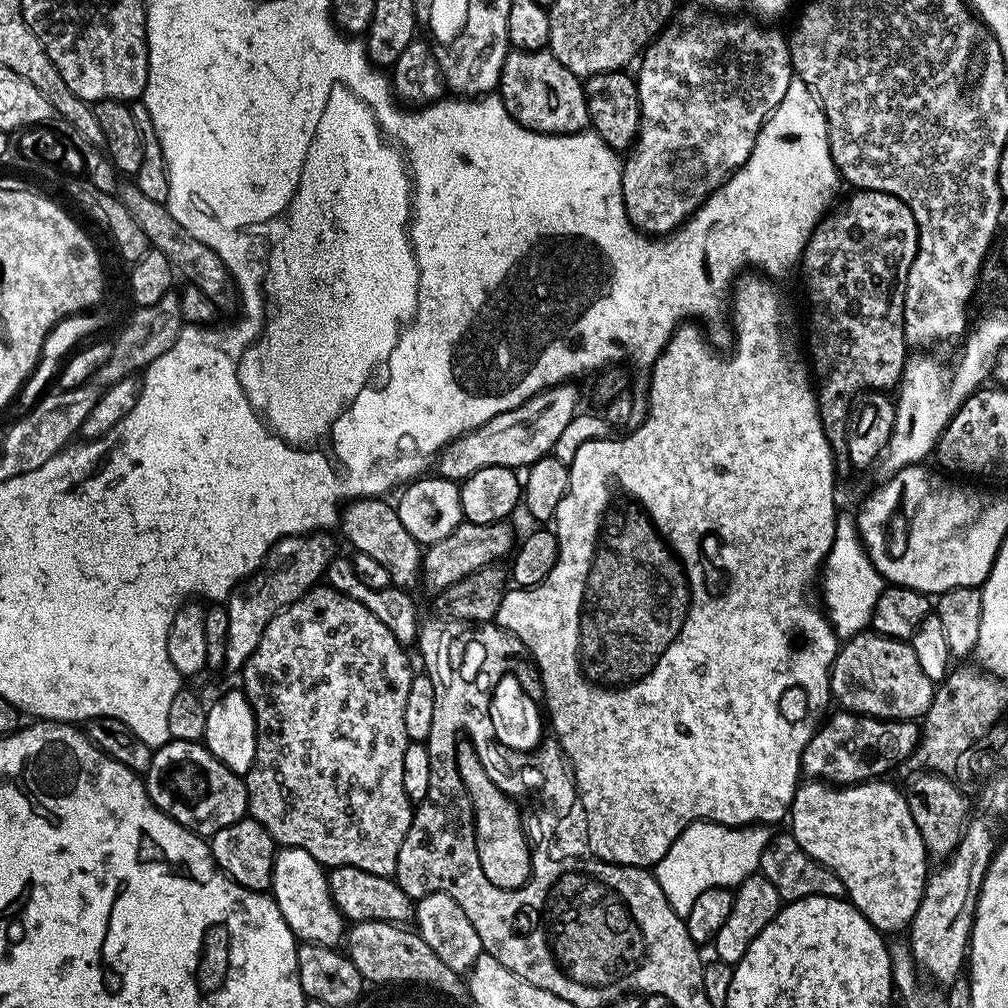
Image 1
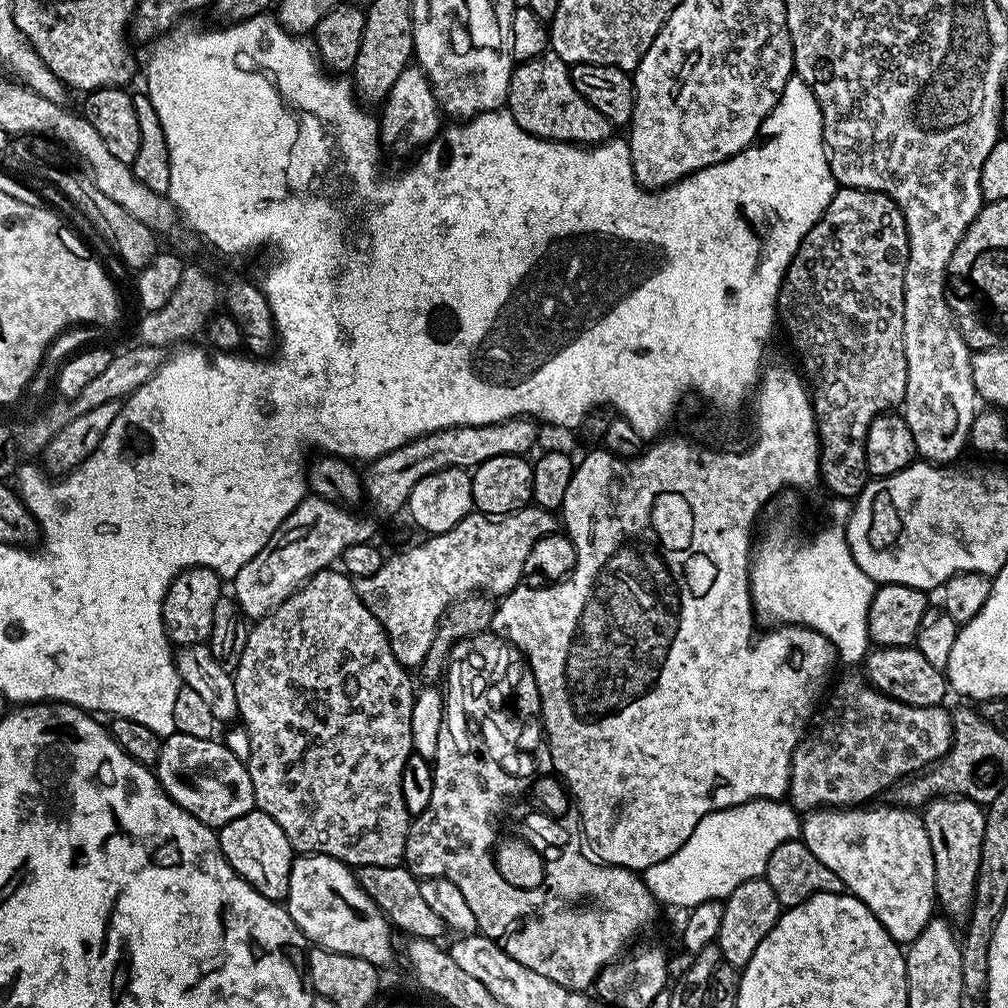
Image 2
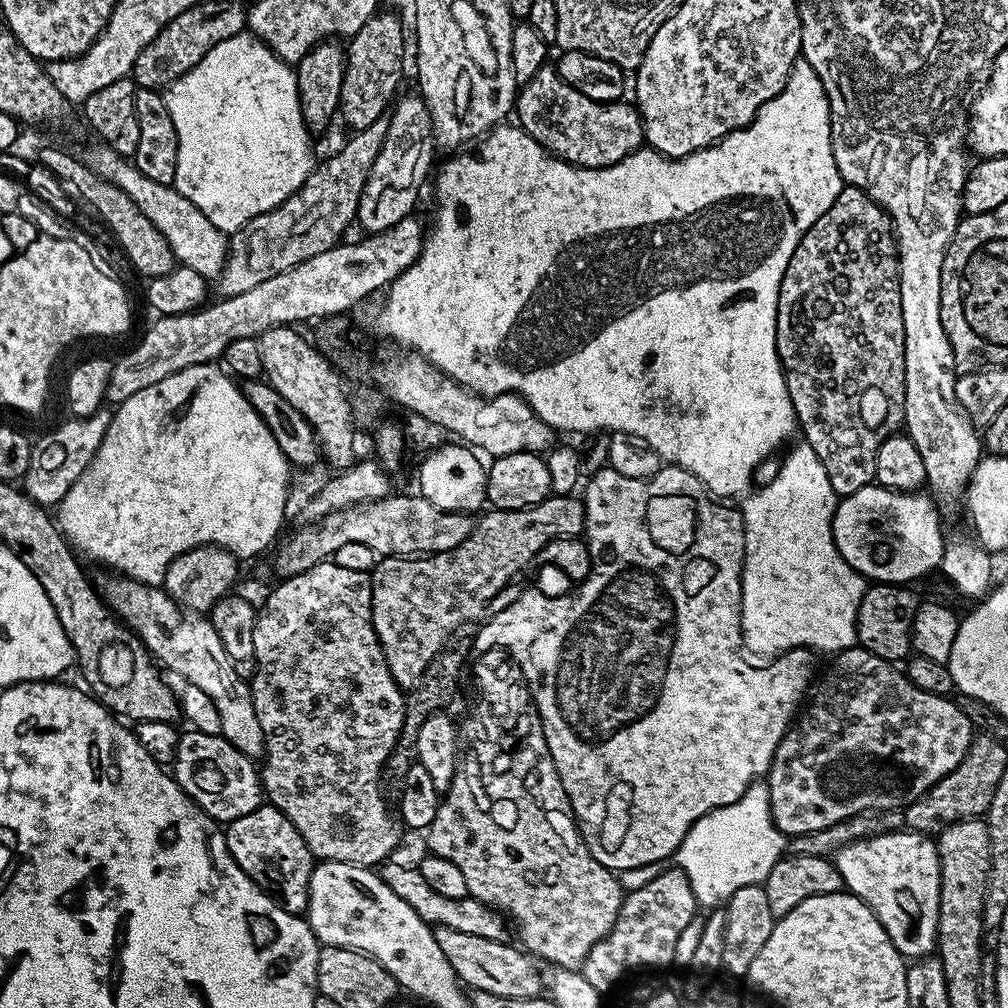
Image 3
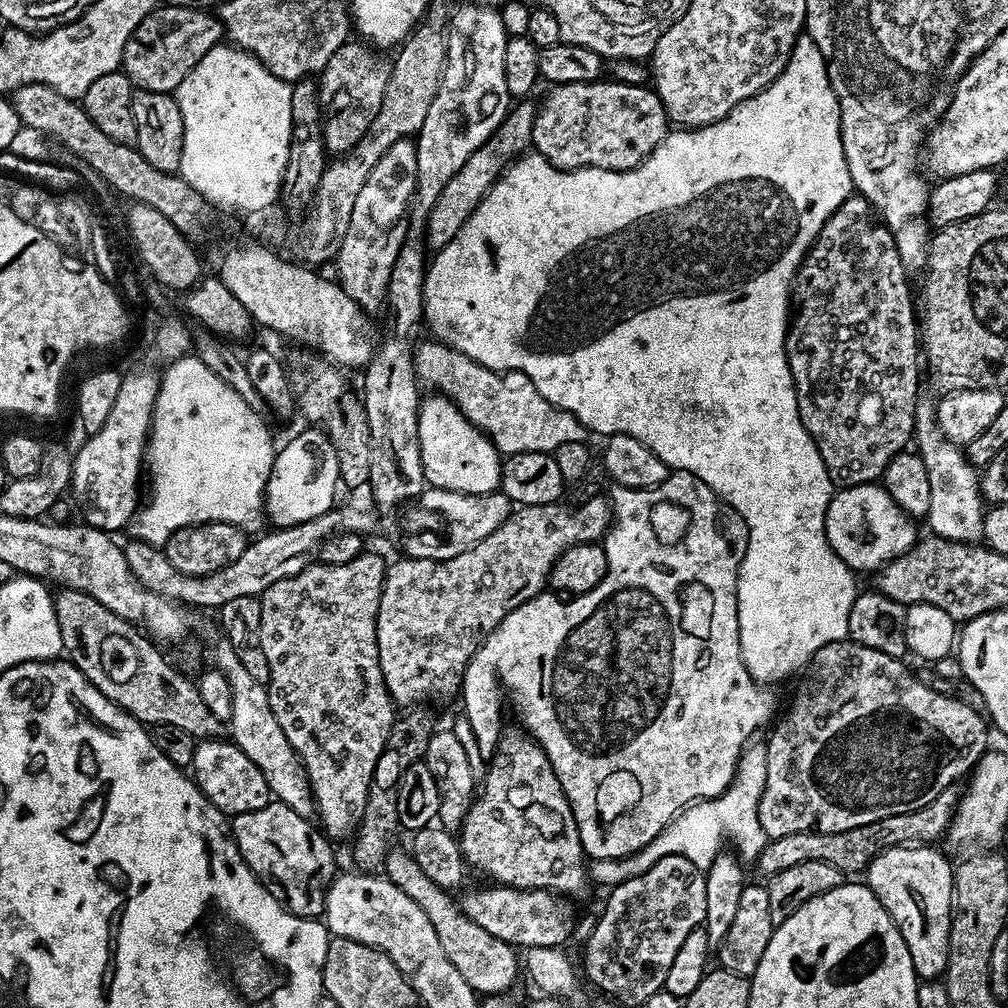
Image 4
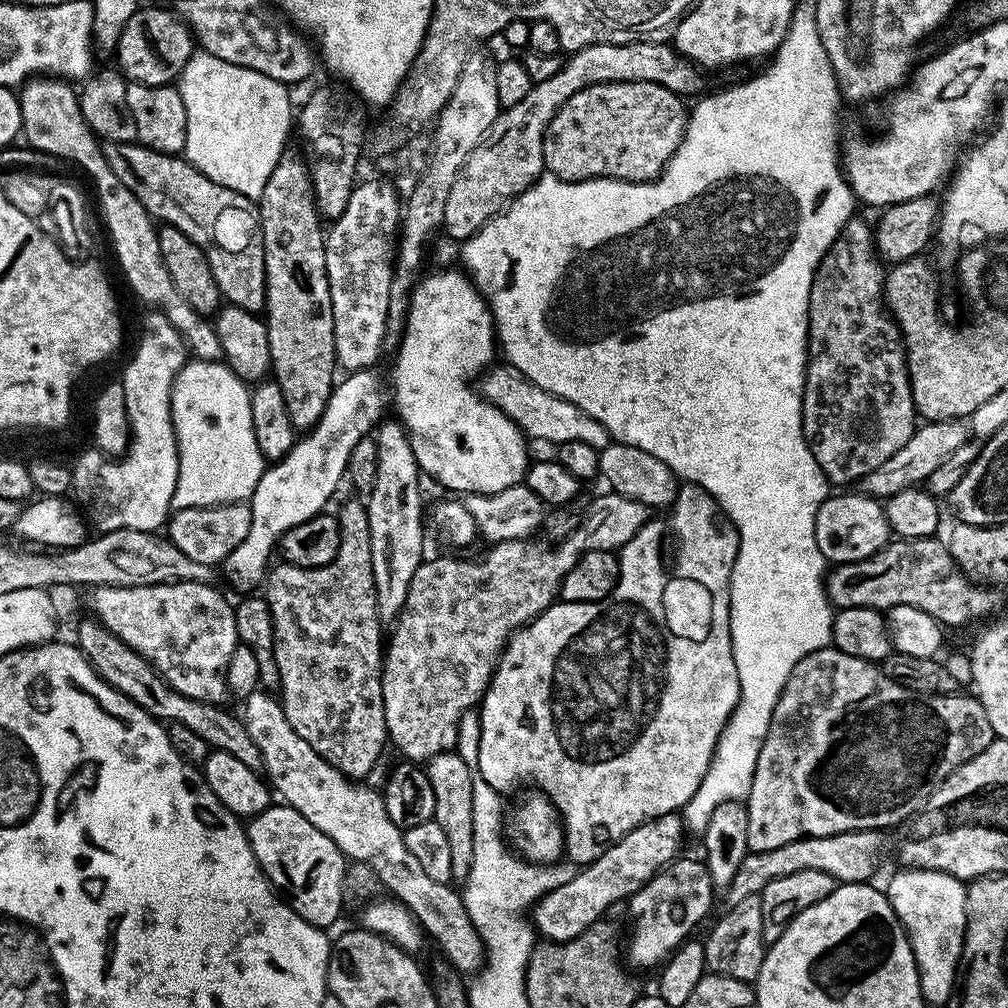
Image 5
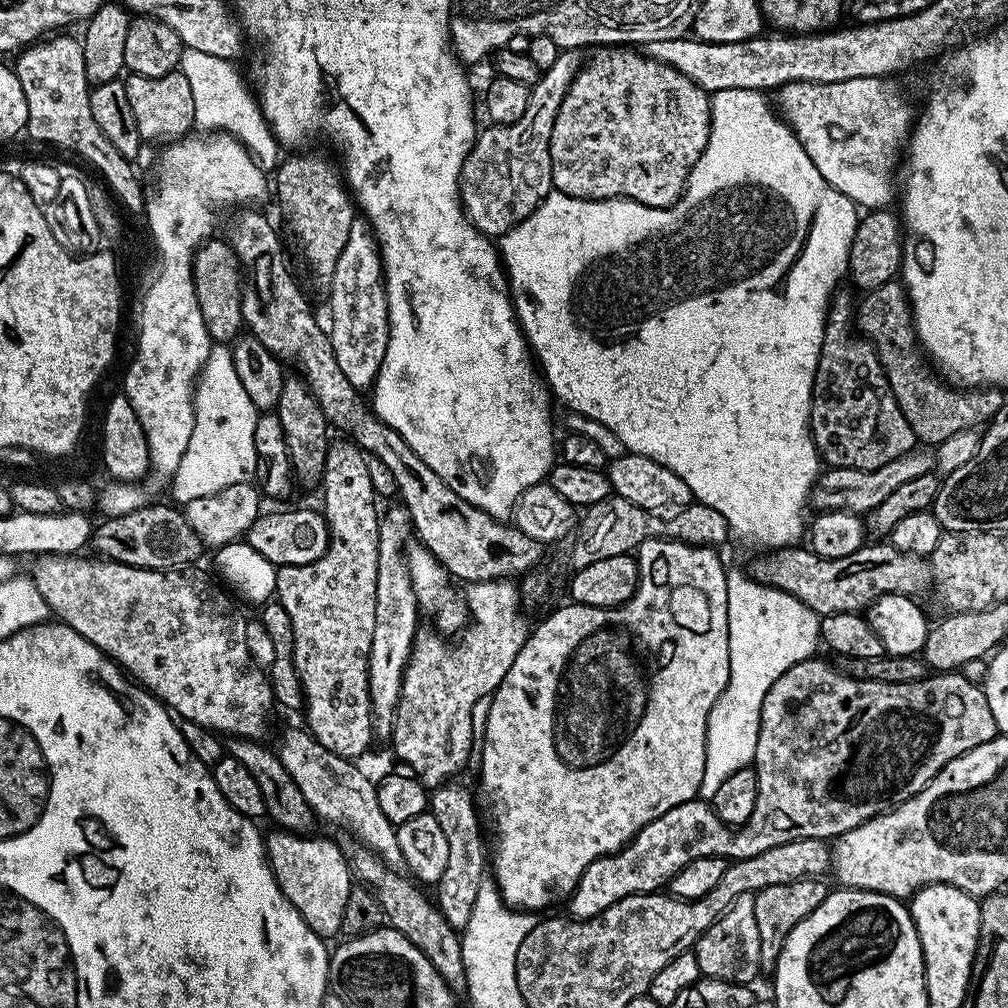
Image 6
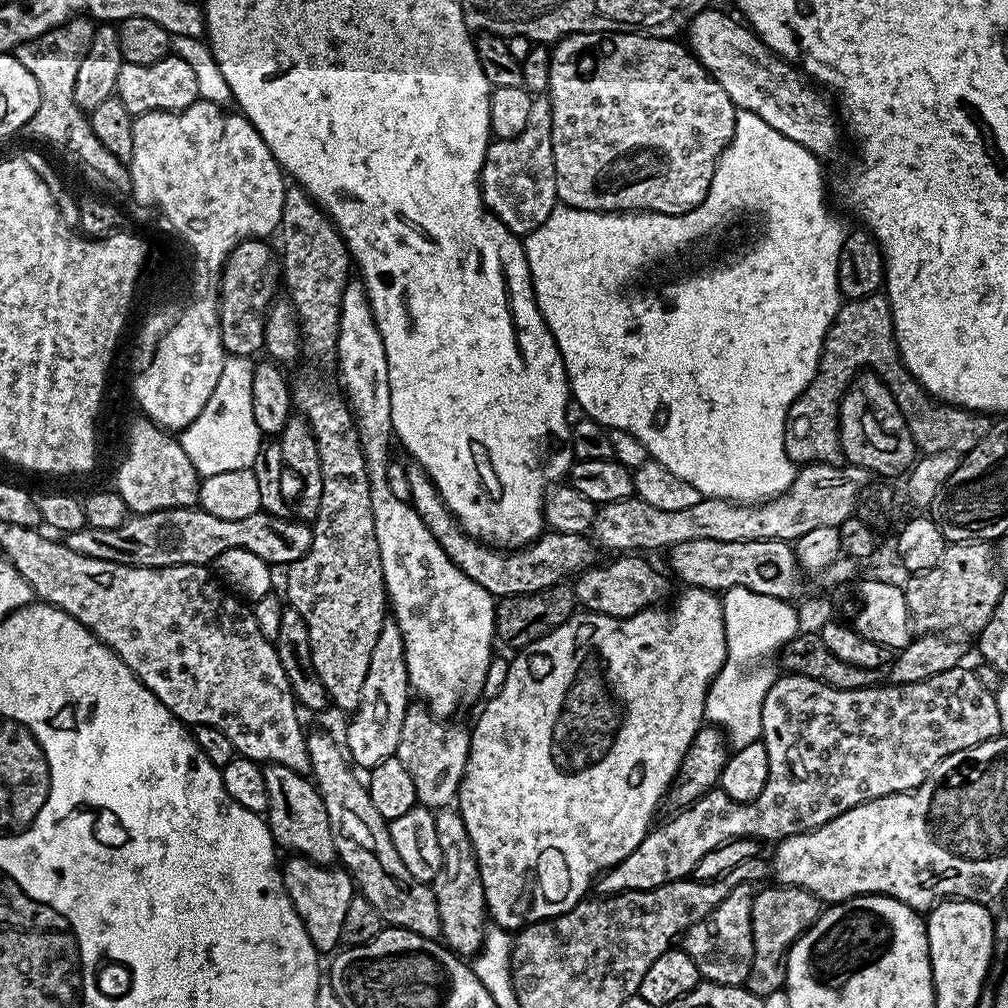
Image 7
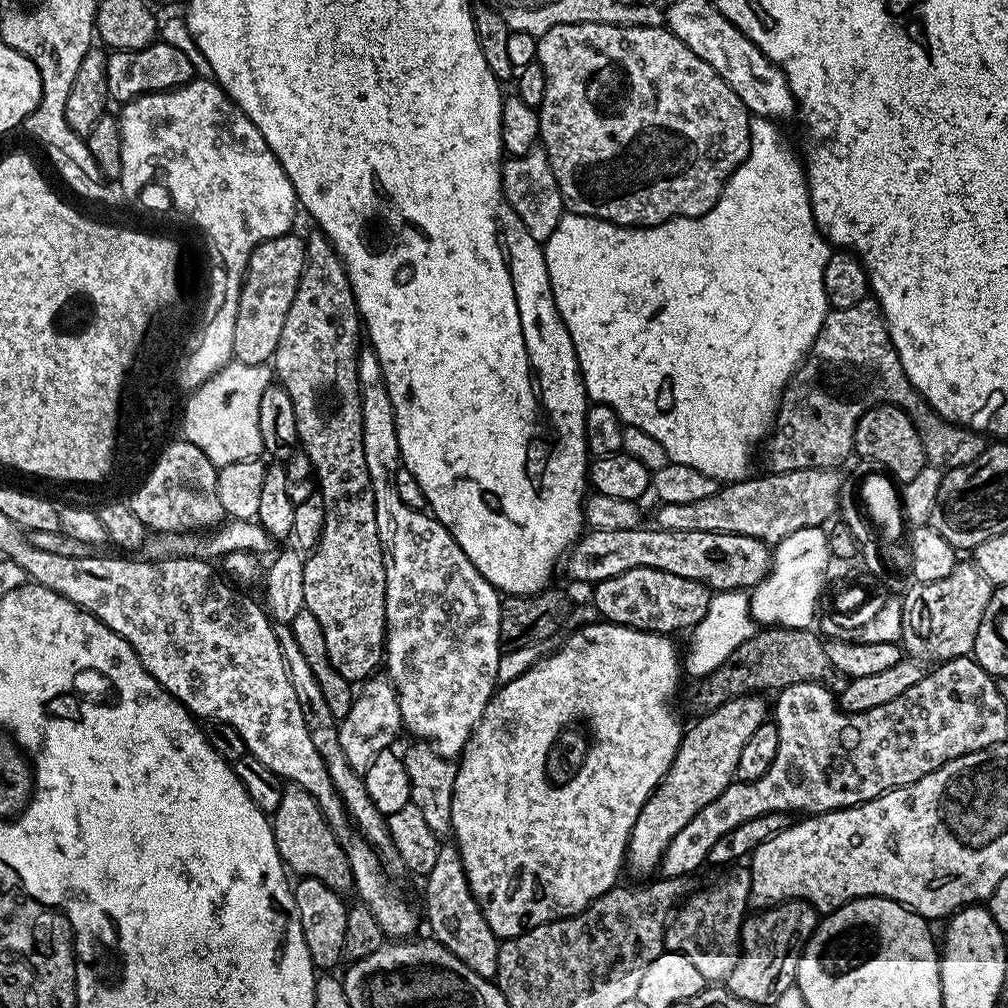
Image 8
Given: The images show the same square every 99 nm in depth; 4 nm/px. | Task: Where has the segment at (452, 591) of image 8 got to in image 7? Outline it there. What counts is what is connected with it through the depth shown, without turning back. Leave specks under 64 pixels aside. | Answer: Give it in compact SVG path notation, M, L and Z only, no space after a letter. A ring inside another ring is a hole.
M359 278L349 279L346 290L342 294L342 306L340 307L340 317L338 318L338 342L336 343L335 359L340 360L340 376L344 379L343 395L346 397L352 414L356 418L356 429L360 435L360 445L362 446L362 454L366 458L366 474L370 482L370 502L374 510L374 530L378 538L378 550L382 558L382 574L384 575L384 589L388 591L388 602L390 605L391 615L397 622L398 629L401 630L402 638L405 640L405 660L406 670L408 671L408 682L413 693L416 692L421 701L426 702L426 707L433 716L437 718L452 718L452 715L460 708L464 696L479 697L484 690L486 682L486 674L490 662L494 658L492 652L492 644L496 640L496 605L497 601L486 590L482 590L482 586L478 586L478 582L474 582L474 578L468 578L466 574L458 568L452 559L446 554L446 550L442 550L442 546L438 544L438 538L434 538L434 534L430 534L430 530L426 526L426 522L422 522L420 515L412 509L409 501L397 498L390 491L390 482L386 482L386 470L390 463L388 455L392 452L392 444L394 445L394 429L392 426L392 411L390 410L390 382L388 381L388 363L386 362L386 350L382 346L382 334L378 334L378 326L374 322L374 314L372 307L368 301L368 292L364 288L363 280Z

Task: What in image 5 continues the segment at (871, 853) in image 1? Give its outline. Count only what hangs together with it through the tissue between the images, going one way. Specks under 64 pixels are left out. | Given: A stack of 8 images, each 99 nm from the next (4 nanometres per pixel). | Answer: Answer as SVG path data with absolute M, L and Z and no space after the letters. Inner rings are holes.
M904 868L899 871L893 874L886 887L886 895L908 934L916 959L920 993L924 996L925 1005L947 1005L958 988L960 955L964 949L968 893L965 881L929 868Z

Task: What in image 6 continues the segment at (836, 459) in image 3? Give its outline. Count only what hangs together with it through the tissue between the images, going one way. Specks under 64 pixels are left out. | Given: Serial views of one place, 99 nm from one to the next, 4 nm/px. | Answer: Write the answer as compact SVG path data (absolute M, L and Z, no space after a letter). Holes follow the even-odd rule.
M844 290L833 295L828 309L828 320L824 324L824 341L812 387L810 435L816 443L821 461L833 468L878 470L878 466L886 466L886 462L902 458L918 444L914 430L910 430L910 422L906 422L906 414L902 414L896 395L888 385L888 375L884 373L875 347L859 335L854 327L854 300Z

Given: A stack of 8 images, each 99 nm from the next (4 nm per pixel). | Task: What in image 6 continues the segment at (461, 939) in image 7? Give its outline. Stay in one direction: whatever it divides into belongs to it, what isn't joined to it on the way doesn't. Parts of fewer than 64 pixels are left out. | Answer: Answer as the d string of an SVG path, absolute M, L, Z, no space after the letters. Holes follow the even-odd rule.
M457 782L441 784L430 796L430 811L438 818L438 827L446 838L450 850L446 858L446 870L434 885L434 903L440 913L457 930L467 928L470 914L474 911L474 901L478 898L478 886L486 879L486 848L484 836L480 833L480 816L472 796Z

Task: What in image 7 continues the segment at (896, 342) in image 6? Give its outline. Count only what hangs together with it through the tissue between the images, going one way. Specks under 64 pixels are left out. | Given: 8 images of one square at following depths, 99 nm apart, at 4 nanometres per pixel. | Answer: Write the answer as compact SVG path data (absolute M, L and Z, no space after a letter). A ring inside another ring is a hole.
M877 294L841 303L828 328L816 376L788 411L784 441L786 454L793 464L845 463L844 451L840 449L840 400L848 385L865 370L875 372L892 391L917 449L923 455L969 452L982 442L982 438L986 438L992 428L994 420L991 415L969 412L966 408L956 408L953 404L937 400L908 373L908 367L900 356L900 347L896 345L892 307L888 304L887 295Z

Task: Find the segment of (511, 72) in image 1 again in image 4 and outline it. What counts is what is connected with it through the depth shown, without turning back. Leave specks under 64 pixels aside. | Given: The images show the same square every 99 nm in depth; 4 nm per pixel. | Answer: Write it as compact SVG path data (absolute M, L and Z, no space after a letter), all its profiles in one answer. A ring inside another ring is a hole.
M601 78L590 84L557 84L547 89L548 97L536 109L531 147L564 172L576 168L601 168L625 172L636 168L670 131L670 121L656 92L644 84L624 84L621 80Z

